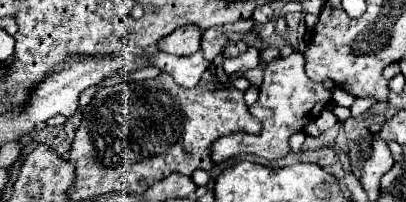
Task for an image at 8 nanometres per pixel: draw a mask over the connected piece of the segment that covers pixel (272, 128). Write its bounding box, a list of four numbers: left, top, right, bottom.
[210,52,332,164]

